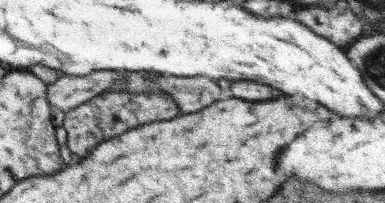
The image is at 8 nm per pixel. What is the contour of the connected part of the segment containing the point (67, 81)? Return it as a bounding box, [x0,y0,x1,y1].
[47,70,124,113]

